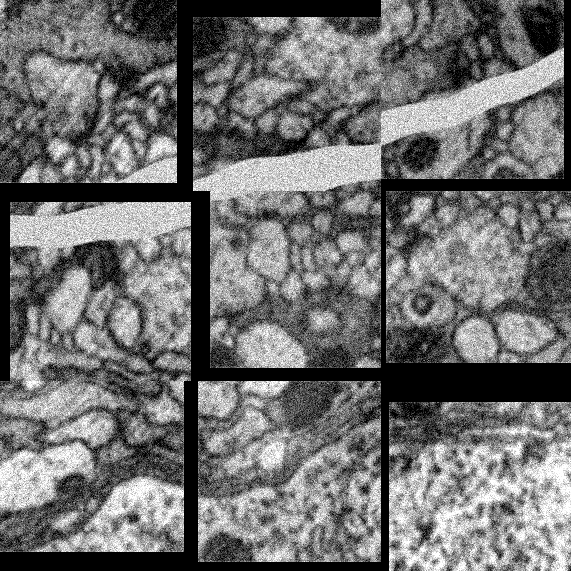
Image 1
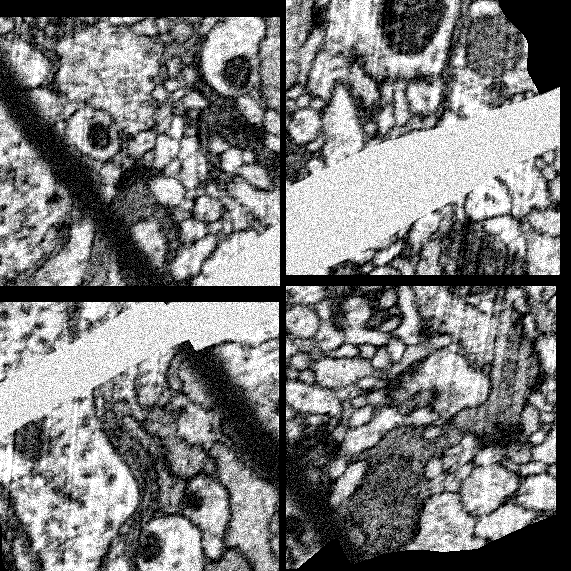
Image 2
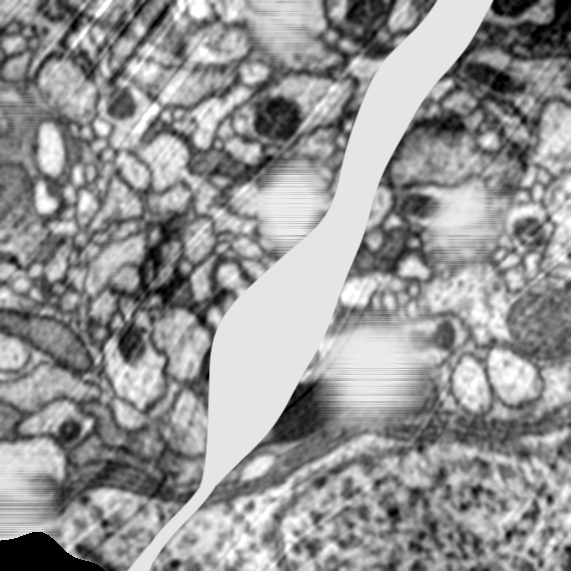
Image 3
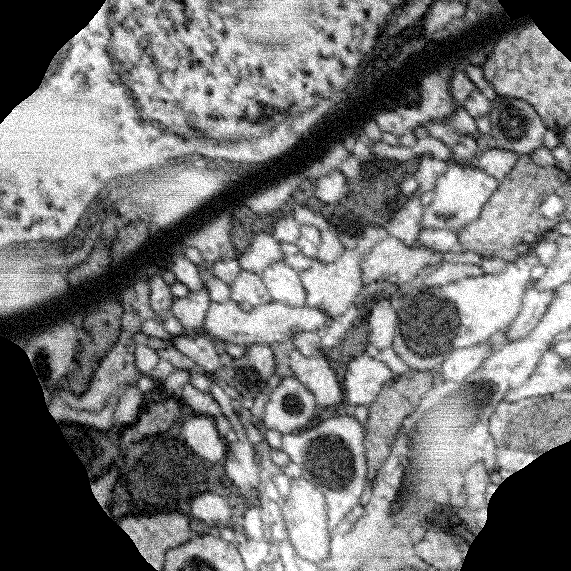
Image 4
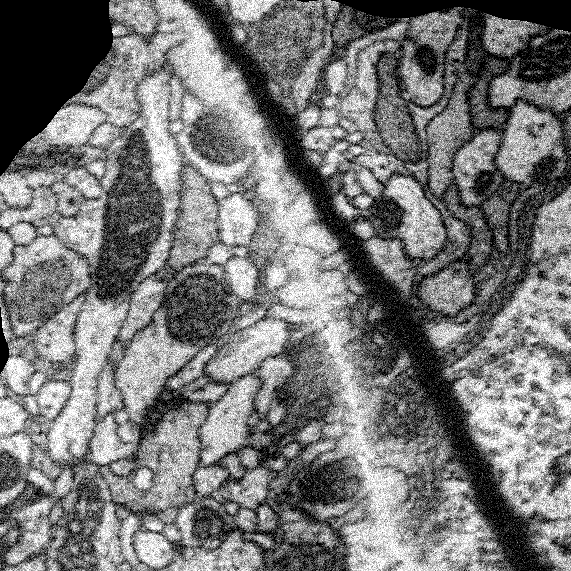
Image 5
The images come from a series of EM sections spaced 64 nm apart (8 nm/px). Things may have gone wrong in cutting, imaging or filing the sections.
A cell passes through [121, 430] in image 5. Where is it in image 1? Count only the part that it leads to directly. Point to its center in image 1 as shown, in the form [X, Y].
[452, 20]

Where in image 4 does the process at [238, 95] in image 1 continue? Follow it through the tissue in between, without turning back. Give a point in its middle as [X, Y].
[430, 324]

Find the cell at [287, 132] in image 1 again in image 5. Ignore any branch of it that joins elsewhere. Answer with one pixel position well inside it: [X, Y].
[195, 369]

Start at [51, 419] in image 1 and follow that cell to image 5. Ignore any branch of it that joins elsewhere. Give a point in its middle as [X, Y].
[453, 127]

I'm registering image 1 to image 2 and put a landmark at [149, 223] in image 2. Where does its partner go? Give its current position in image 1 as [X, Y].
[339, 310]

